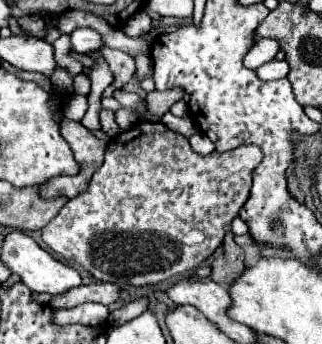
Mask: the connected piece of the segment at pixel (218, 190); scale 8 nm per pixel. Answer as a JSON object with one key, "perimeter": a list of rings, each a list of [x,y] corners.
{"perimeter":[[[140,121],[138,125],[134,125],[132,129],[116,135],[108,143],[108,149],[106,149],[106,155],[104,155],[104,163],[94,171],[94,175],[92,175],[86,191],[82,191],[80,195],[68,199],[68,203],[60,209],[60,213],[42,229],[42,241],[52,251],[56,251],[58,255],[62,255],[66,261],[72,261],[72,263],[82,265],[98,281],[118,283],[120,287],[126,287],[126,285],[154,285],[154,283],[160,283],[164,279],[170,279],[174,275],[182,275],[182,273],[186,273],[190,269],[194,271],[196,267],[200,267],[218,249],[218,245],[222,245],[222,239],[224,239],[226,231],[230,229],[234,217],[238,217],[240,207],[244,205],[244,201],[250,195],[252,171],[260,165],[260,161],[262,161],[262,153],[254,145],[238,147],[238,149],[232,149],[232,151],[226,151],[226,153],[220,153],[220,155],[218,155],[218,151],[214,151],[210,155],[200,155],[200,153],[192,151],[192,147],[190,147],[190,143],[188,143],[188,139],[184,135],[168,129],[164,123]]]}

